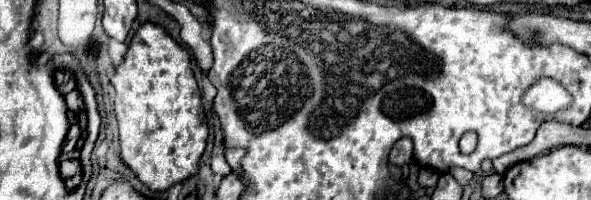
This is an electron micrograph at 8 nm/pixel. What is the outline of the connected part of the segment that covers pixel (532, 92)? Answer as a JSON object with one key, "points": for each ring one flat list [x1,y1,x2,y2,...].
{"points":[[540,78,524,92,522,102,526,108,552,114,568,108,572,104,572,94,568,94,568,90,560,86,560,82,552,78]]}

